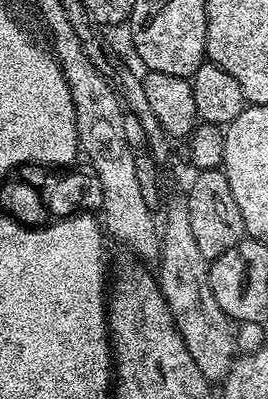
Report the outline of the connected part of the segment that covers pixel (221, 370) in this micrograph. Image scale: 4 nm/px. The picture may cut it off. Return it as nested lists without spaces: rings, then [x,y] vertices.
[[[179,199],[167,207],[166,226],[164,223],[160,230],[161,249],[156,262],[156,282],[168,303],[174,325],[184,339],[184,347],[188,348],[188,353],[206,379],[223,380],[236,355],[234,333],[230,330],[232,322],[220,303],[216,303],[216,295],[212,295],[210,265],[206,257],[200,255],[200,247],[196,247],[185,200]]]

